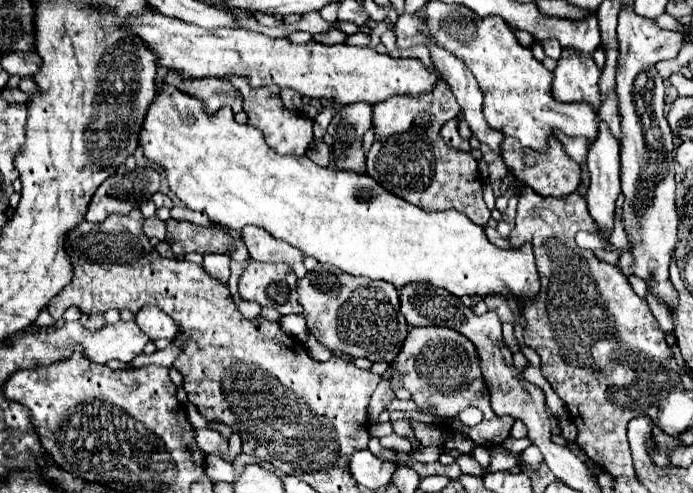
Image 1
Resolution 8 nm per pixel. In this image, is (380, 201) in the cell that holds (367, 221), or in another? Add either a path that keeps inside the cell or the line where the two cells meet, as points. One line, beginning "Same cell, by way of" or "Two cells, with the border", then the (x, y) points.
Same cell, by way of (372, 211)

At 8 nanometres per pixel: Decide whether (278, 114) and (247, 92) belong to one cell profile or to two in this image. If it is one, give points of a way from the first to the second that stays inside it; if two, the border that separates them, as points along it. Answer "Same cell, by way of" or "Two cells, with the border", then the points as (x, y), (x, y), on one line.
Same cell, by way of (259, 111)

